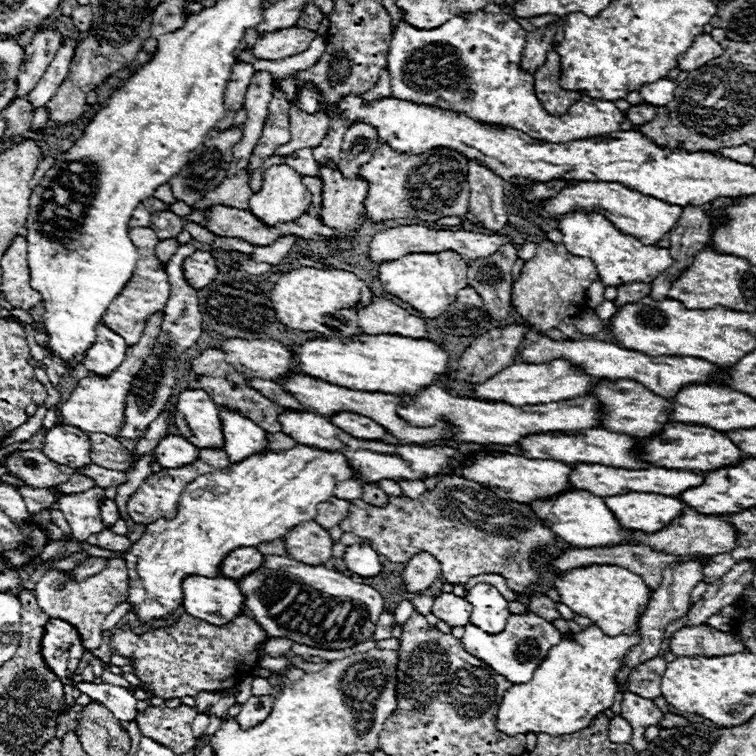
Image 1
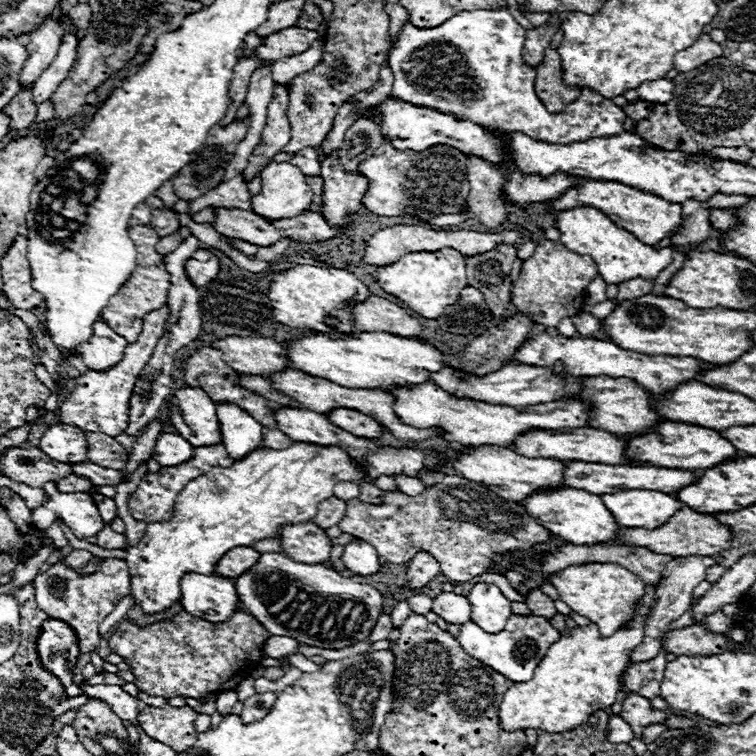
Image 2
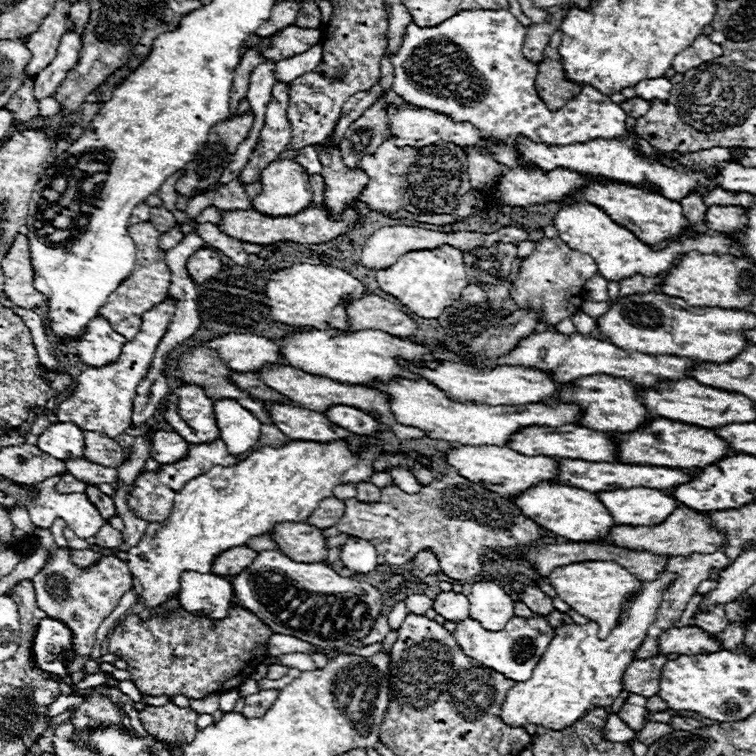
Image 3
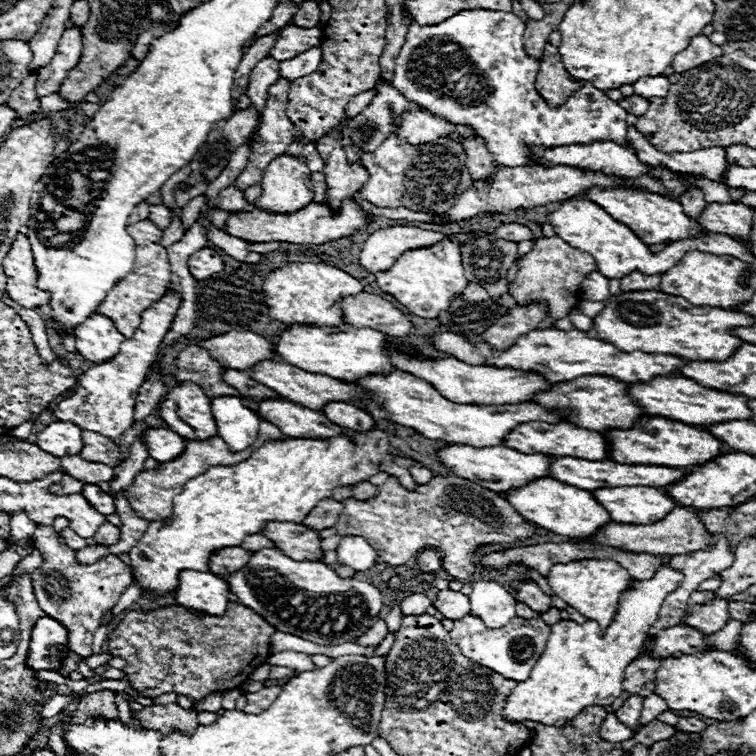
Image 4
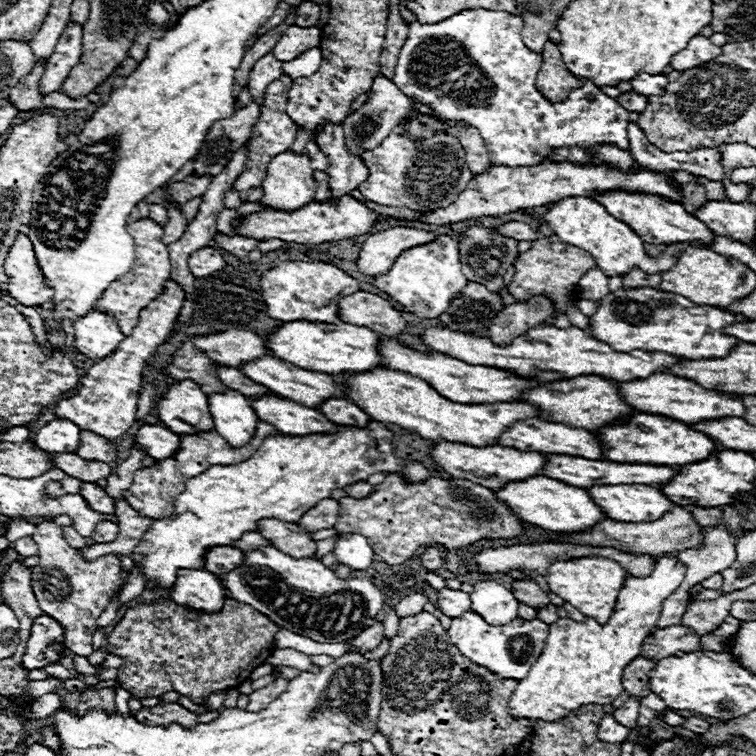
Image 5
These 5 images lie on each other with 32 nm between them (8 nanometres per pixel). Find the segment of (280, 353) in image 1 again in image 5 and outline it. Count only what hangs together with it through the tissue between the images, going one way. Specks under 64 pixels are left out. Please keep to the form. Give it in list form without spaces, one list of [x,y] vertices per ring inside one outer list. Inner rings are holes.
[[[230,328],[216,334],[192,336],[190,342],[194,344],[194,348],[204,352],[210,360],[232,368],[238,368],[246,360],[268,356],[264,338],[248,330]]]

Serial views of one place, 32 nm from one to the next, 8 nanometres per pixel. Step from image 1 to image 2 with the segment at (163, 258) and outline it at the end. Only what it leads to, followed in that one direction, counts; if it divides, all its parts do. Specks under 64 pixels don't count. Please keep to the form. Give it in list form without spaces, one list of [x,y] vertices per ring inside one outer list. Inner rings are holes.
[[[172,232],[172,234],[164,236],[164,238],[160,238],[160,242],[158,242],[156,250],[160,250],[160,254],[164,254],[164,256],[166,256],[166,254],[168,254],[168,252],[172,252],[180,242],[182,242],[180,234],[178,234],[178,232]]]

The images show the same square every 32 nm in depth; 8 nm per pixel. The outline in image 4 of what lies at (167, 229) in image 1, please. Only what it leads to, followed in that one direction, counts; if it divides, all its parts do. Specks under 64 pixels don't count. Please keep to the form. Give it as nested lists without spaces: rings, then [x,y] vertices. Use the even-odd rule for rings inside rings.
[[[150,206],[150,220],[160,226],[162,230],[166,230],[166,226],[170,224],[170,210],[166,206]]]

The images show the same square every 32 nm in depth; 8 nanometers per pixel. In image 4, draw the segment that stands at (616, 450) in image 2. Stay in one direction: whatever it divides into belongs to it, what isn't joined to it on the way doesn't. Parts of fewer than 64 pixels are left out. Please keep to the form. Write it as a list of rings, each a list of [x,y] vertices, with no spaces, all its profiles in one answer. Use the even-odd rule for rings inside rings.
[[[526,422],[518,424],[512,432],[504,436],[504,446],[524,452],[536,452],[546,456],[574,456],[584,460],[608,460],[608,448],[600,432],[590,432],[586,428],[576,428],[572,424],[546,424],[546,422]]]

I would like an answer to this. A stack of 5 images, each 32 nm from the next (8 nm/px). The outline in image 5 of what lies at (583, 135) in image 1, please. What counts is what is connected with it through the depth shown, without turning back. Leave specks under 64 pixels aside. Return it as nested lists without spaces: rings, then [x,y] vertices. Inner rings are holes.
[[[478,8],[478,10],[462,10],[442,22],[434,22],[434,24],[420,24],[420,22],[412,22],[410,26],[410,32],[408,32],[408,38],[400,50],[400,56],[398,56],[398,64],[396,64],[396,74],[394,74],[394,82],[396,86],[400,86],[400,90],[406,94],[406,96],[416,96],[418,100],[430,104],[438,114],[442,114],[444,118],[450,118],[450,120],[464,120],[472,126],[478,128],[480,136],[484,138],[484,146],[488,150],[488,156],[490,156],[490,162],[496,164],[496,166],[534,166],[534,164],[540,164],[542,160],[546,160],[546,156],[550,152],[554,152],[556,148],[574,148],[574,146],[580,146],[580,148],[594,148],[598,144],[614,144],[622,150],[630,150],[630,140],[628,140],[628,110],[624,110],[614,98],[606,96],[594,82],[586,82],[582,88],[576,88],[570,92],[570,98],[566,98],[564,102],[548,102],[548,98],[542,96],[542,92],[538,92],[538,88],[534,86],[536,82],[536,74],[540,70],[540,64],[542,64],[542,54],[536,54],[532,50],[526,48],[526,44],[522,42],[522,18],[520,16],[514,16],[514,14],[508,14],[508,12],[494,12],[494,10],[484,10],[484,8]]]

